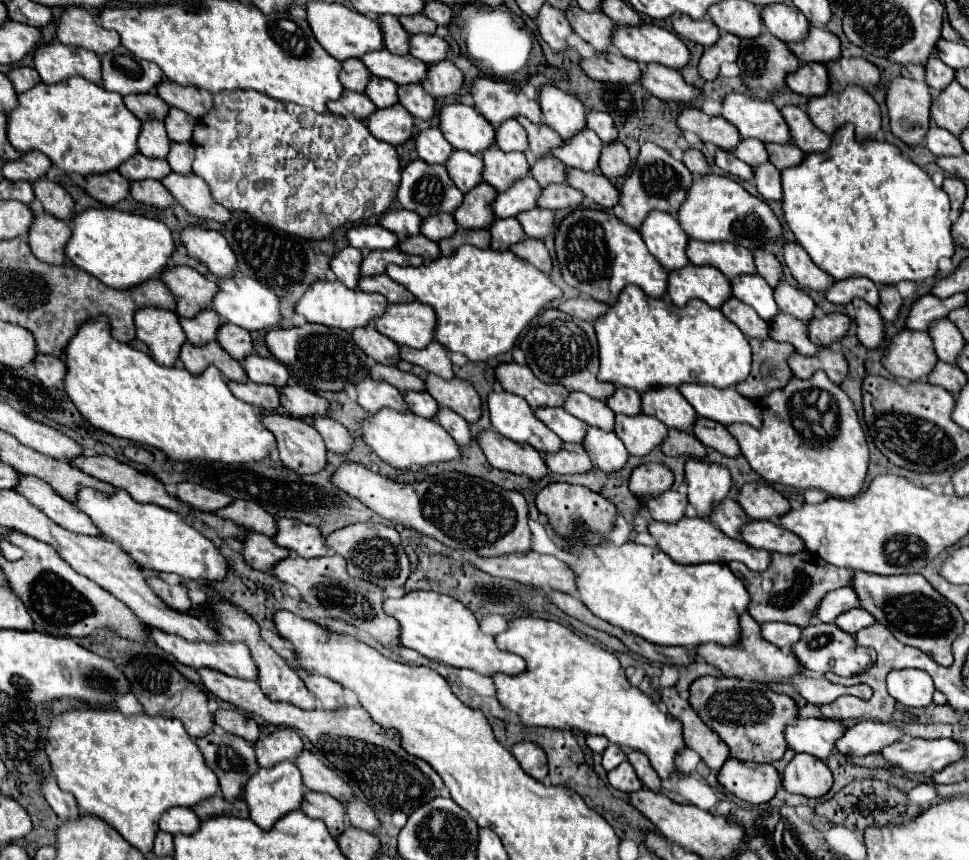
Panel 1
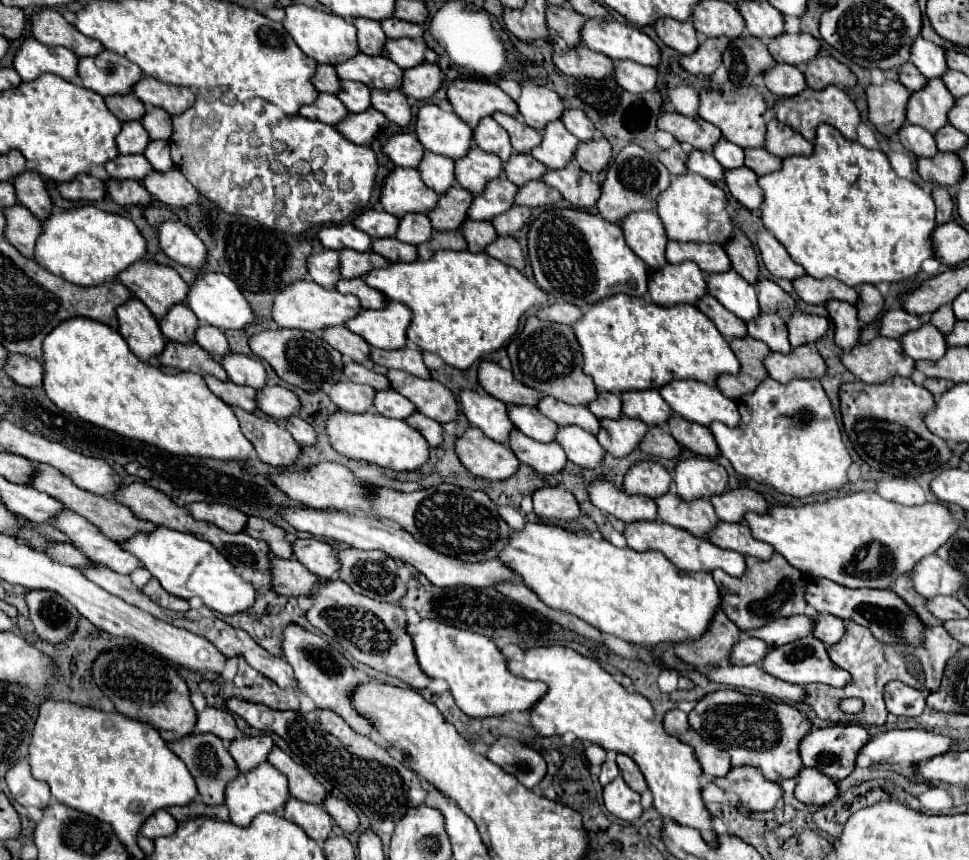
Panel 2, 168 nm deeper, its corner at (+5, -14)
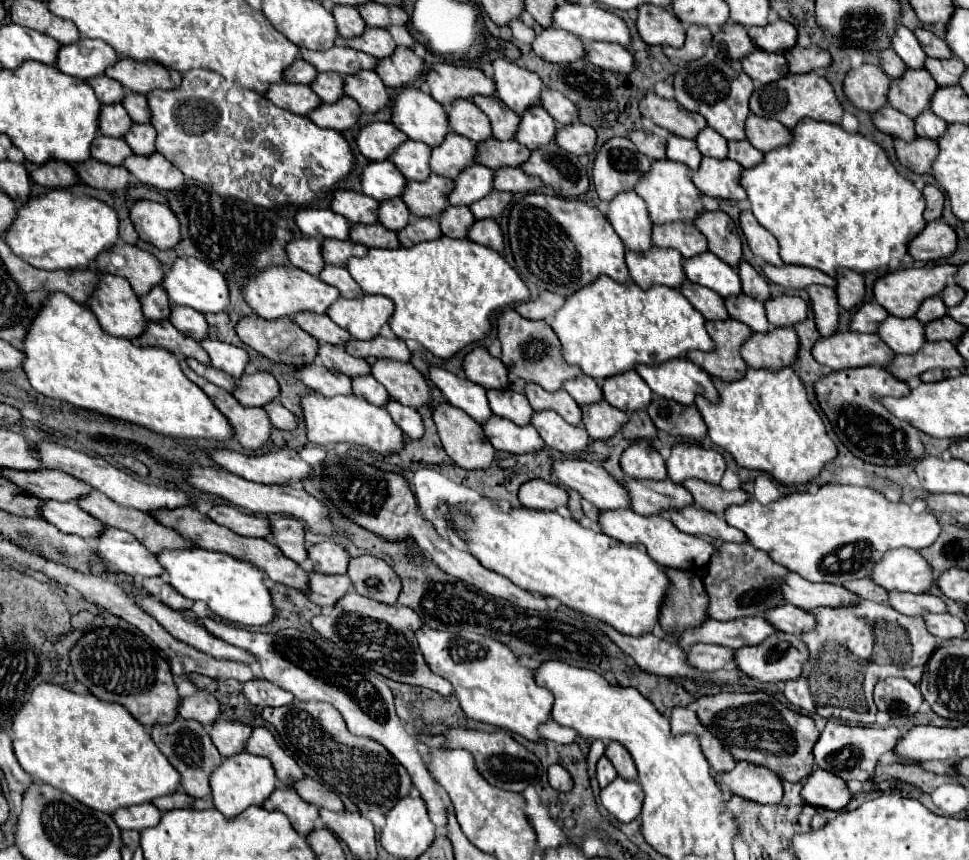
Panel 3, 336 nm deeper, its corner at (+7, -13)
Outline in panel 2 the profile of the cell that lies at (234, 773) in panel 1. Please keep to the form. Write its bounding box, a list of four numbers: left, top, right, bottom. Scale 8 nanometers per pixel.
[168,732,238,804]

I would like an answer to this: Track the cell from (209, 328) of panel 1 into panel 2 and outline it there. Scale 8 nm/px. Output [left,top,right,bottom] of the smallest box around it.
[158,304,198,342]

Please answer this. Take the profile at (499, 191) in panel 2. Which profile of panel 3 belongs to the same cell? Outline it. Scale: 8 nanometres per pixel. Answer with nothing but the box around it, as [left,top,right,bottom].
[448,163,494,207]

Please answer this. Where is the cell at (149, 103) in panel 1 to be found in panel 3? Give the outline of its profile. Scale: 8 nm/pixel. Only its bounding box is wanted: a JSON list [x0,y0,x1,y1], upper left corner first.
[88,77,126,105]

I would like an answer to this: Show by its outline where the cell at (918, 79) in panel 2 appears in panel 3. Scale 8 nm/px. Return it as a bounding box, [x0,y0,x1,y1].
[880,49,906,79]

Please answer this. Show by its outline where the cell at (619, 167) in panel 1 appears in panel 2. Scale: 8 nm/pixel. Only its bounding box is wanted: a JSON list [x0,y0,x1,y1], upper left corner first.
[574,136,612,172]

